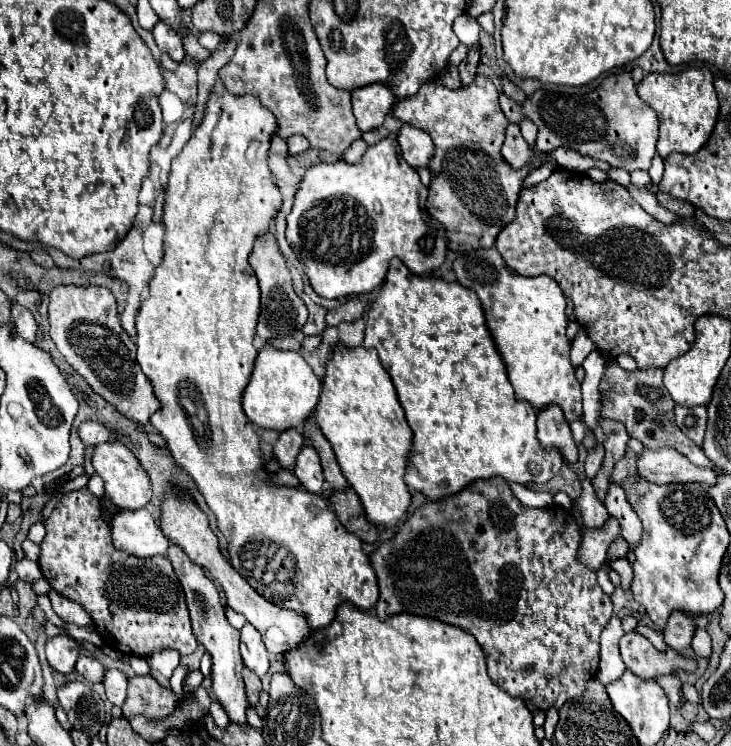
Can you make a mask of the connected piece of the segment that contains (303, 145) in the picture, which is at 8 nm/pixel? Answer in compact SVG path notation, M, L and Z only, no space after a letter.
M291 135L287 139L287 147L289 147L289 155L299 155L309 149L309 141L303 135Z

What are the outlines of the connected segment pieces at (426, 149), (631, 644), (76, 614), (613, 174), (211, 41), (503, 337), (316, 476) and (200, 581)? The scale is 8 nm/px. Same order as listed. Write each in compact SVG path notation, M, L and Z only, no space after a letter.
M405 123L397 133L397 141L401 147L401 157L411 167L415 169L429 167L429 161L433 159L433 153L435 153L435 143L425 131Z
M637 631L625 633L621 637L621 655L625 667L641 679L657 679L661 675L697 671L697 661L693 657L683 657L671 647L659 651L645 635Z
M51 589L48 593L49 599L52 604L53 611L67 623L75 623L81 627L94 627L89 613L75 601L69 601L67 597L63 597L61 593L57 593L55 589Z
M612 167L608 171L608 179L611 179L611 181L615 181L619 183L620 185L627 186L631 179L630 179L630 174L625 171L625 169L621 169L618 167Z
M203 31L203 33L197 35L197 41L199 41L199 45L203 45L205 49L215 51L217 45L221 43L221 35L219 35L219 33L211 33L211 31Z
M495 247L457 257L453 271L457 281L463 287L473 289L483 303L487 327L507 365L507 375L515 389L515 397L519 401L527 401L537 411L547 409L549 405L559 405L567 423L581 419L581 383L575 379L575 367L569 357L569 319L565 315L565 297L559 285L547 275L515 275Z
M307 445L307 447L301 449L293 473L299 477L299 481L303 483L303 487L307 491L311 491L311 493L321 493L323 491L325 479L323 479L319 455L315 453L315 449L311 445Z
M171 545L167 549L167 557L173 563L173 569L179 577L179 583L185 591L185 599L187 599L187 607L191 613L191 623L193 623L193 633L197 637L199 643L205 645L205 649L211 655L213 667L211 667L211 679L213 679L213 693L217 697L217 701L221 703L221 707L225 709L227 717L231 723L245 727L247 725L247 709L249 709L249 701L245 697L245 683L241 679L241 669L243 669L243 661L241 661L241 651L239 651L239 631L235 627L229 625L227 617L225 617L225 609L221 605L219 593L213 585L213 581L209 577L205 577L203 569L199 565L195 565L183 551L179 545Z

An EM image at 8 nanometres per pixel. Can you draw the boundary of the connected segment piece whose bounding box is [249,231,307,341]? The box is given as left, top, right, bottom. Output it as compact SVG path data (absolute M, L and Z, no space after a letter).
M273 231L261 233L255 239L255 247L249 257L249 265L255 271L255 275L259 279L259 287L261 287L261 315L259 315L259 323L257 323L259 339L269 341L273 337L287 337L287 335L293 335L295 331L299 331L307 321L307 307L293 291L291 273L285 265L285 257L281 255L281 249L277 245Z

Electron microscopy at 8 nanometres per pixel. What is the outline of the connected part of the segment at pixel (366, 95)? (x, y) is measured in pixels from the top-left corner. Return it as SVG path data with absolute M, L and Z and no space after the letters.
M379 83L351 91L353 115L357 119L357 127L361 129L361 133L367 133L383 125L385 115L391 111L393 103L395 103L395 95Z

